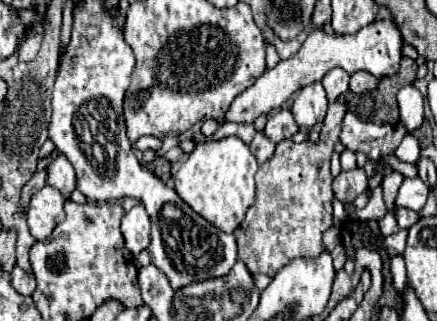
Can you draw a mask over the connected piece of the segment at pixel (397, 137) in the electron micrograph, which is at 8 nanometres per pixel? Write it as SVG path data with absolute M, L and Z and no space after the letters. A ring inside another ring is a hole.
M350 111L342 121L340 141L346 149L354 153L364 153L368 159L380 159L384 155L394 153L400 141L407 134L402 122L396 125L374 125L356 119Z

